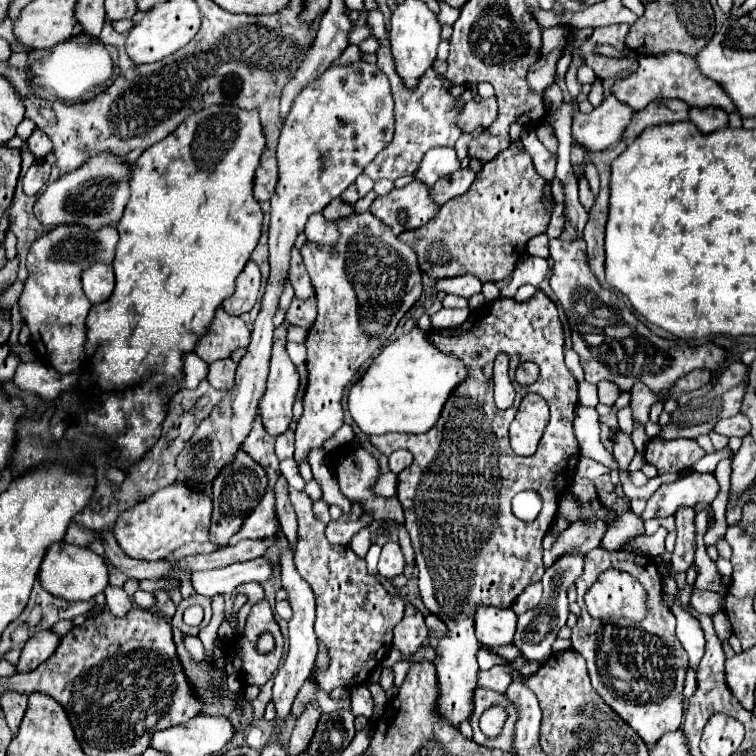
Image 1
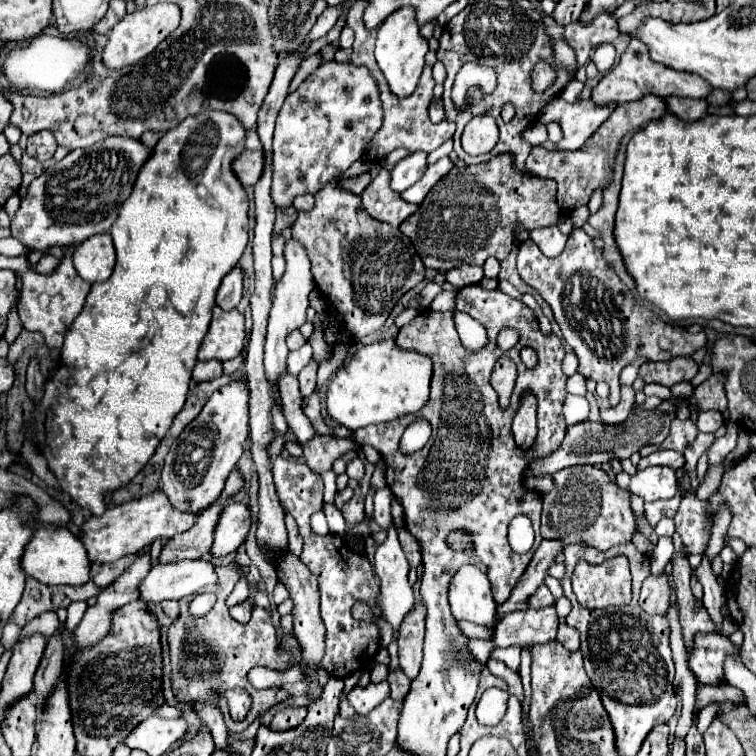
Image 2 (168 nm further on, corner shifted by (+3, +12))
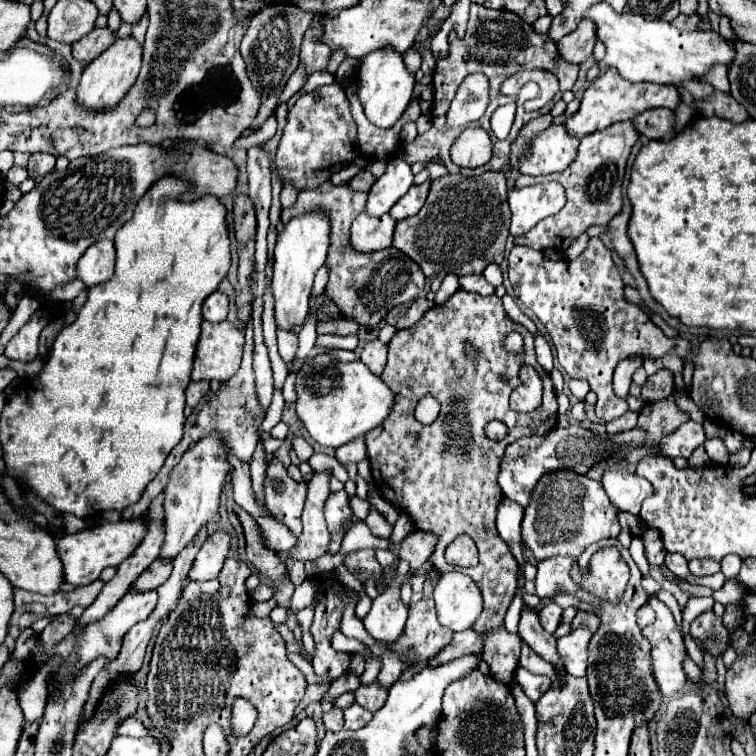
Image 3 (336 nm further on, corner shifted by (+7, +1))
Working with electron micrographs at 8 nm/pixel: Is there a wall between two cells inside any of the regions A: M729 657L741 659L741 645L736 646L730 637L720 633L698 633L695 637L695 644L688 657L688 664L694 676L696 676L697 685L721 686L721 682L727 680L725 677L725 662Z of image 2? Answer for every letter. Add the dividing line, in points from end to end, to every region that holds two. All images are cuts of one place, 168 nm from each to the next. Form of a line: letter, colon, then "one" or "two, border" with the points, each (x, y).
A: one

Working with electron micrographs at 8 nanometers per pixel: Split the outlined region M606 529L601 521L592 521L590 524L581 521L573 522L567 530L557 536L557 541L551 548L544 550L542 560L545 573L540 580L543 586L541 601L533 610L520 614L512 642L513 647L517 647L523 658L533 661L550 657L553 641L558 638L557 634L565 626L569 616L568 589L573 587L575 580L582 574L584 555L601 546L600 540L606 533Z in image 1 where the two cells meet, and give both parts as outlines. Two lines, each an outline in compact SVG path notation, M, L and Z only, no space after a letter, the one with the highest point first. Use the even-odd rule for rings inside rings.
M576 521L564 530L560 536L557 536L557 541L549 549L545 549L542 554L544 569L561 559L561 556L566 555L588 555L594 548L600 547L600 540L606 527L601 521L592 521L590 524Z
M584 555L561 556L560 560L545 569L540 584L543 586L543 595L539 605L533 610L520 614L516 625L513 647L517 647L520 656L527 660L544 660L552 653L553 641L569 616L570 602L567 598L568 589L572 588L575 580L582 574L584 566Z

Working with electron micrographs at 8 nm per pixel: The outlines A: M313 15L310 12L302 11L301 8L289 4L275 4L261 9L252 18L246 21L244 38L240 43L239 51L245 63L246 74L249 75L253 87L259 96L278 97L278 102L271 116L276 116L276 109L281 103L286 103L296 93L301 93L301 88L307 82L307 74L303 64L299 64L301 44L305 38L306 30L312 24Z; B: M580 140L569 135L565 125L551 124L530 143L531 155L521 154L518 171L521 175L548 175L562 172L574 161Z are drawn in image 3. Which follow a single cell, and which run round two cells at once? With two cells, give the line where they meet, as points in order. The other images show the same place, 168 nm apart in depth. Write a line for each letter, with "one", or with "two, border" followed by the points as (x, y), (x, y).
A: two, border (299, 64), (285, 83), (279, 96)
B: one

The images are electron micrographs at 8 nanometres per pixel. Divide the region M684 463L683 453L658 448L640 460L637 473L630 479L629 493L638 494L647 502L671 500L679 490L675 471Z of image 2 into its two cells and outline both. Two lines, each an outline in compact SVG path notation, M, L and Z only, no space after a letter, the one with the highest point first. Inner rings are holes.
M657 449L657 451L650 453L649 456L642 457L640 463L637 465L637 469L646 469L652 466L667 466L678 470L684 467L683 453L669 449Z
M667 466L638 470L631 477L629 484L629 493L638 494L647 502L671 500L679 490L675 470Z

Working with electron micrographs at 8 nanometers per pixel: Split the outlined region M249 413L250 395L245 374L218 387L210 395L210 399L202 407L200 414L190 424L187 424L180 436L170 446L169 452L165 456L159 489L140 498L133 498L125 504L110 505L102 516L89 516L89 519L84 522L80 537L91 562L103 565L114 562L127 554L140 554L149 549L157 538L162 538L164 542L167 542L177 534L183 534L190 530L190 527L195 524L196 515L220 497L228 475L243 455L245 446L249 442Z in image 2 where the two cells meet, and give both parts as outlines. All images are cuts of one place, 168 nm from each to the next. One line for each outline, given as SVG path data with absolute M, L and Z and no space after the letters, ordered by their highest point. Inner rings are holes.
M245 374L210 395L200 414L187 424L165 456L159 489L168 496L173 507L198 515L216 502L249 442L249 413L250 395Z
M157 489L125 504L110 505L100 517L89 516L81 527L80 537L91 562L103 565L127 554L140 554L149 549L157 538L162 538L164 542L170 541L177 534L190 530L195 520L195 514L173 507L164 491Z

